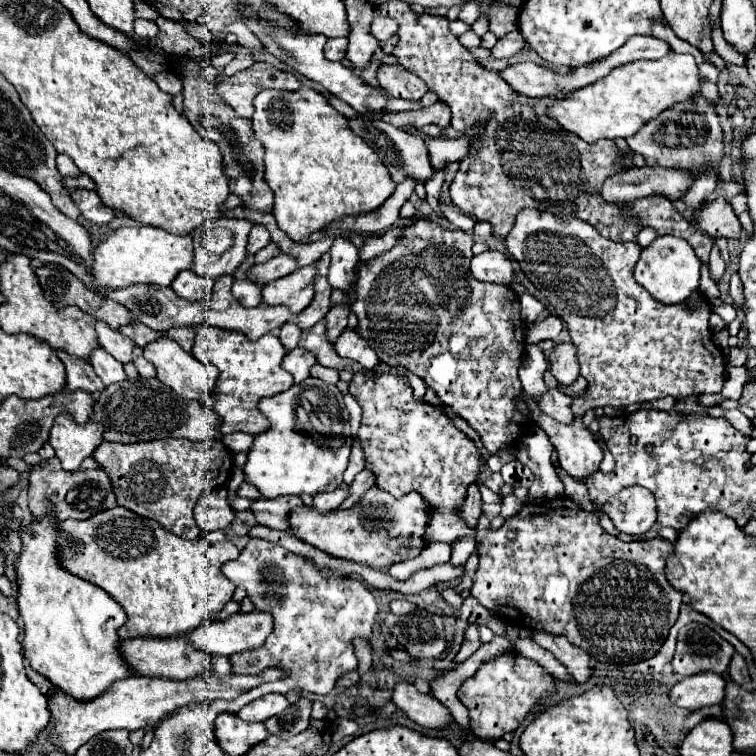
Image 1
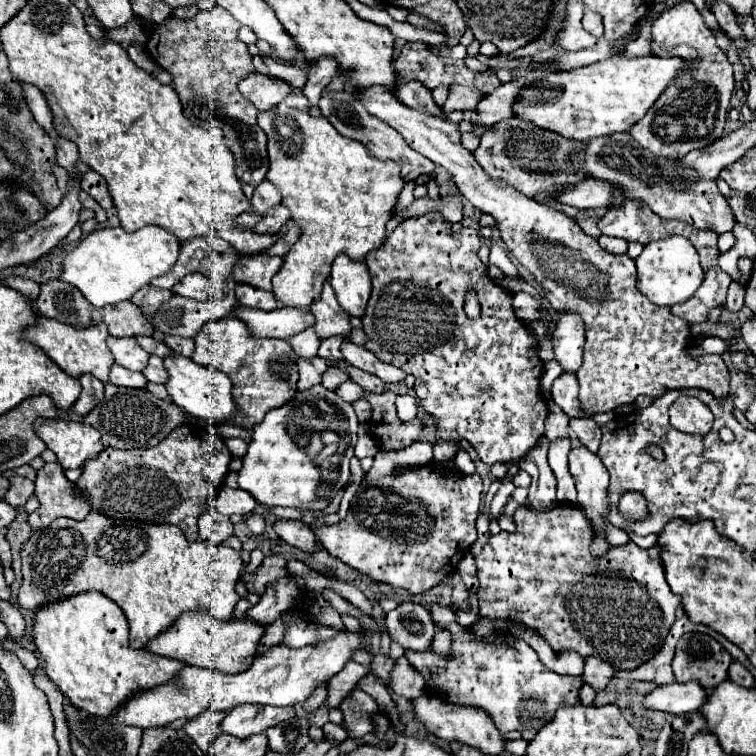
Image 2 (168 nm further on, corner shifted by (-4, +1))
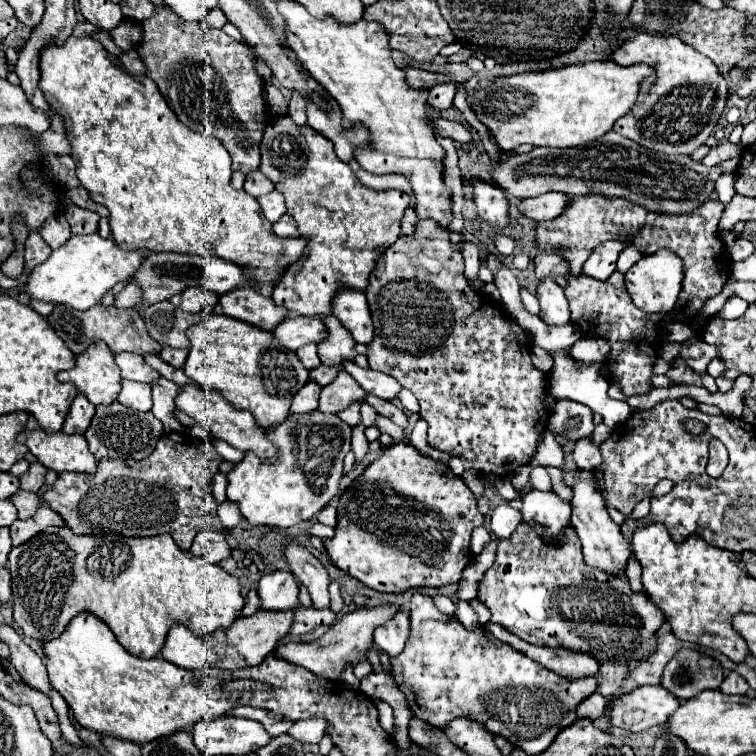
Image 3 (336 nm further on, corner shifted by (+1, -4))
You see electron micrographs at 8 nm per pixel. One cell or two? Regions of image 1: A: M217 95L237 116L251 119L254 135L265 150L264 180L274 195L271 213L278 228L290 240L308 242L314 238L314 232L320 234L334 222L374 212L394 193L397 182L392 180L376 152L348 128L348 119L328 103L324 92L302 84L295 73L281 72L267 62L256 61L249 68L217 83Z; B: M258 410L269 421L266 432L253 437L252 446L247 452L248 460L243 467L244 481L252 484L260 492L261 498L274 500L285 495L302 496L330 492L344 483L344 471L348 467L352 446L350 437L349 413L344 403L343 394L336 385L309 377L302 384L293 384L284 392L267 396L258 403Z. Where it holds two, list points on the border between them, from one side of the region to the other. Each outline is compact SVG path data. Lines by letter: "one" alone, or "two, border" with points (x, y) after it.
A: two, border (302, 84), (295, 91), (271, 88), (262, 89), (252, 100), (253, 111), (251, 118)
B: one

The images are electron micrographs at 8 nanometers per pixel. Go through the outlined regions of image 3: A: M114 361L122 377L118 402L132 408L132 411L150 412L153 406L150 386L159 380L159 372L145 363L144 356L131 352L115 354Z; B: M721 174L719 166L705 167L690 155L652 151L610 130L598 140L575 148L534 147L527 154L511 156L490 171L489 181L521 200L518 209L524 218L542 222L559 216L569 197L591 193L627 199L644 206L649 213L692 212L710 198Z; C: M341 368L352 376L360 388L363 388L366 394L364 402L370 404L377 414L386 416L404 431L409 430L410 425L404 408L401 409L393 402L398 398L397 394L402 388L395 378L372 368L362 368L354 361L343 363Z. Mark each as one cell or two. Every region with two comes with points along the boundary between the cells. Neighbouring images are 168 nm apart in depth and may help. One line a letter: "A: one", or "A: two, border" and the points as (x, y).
A: two, border (122, 379), (142, 382), (149, 387)
B: two, border (569, 196), (562, 191), (546, 191), (538, 196), (521, 200)
C: two, border (366, 395), (376, 395), (379, 398), (392, 401)

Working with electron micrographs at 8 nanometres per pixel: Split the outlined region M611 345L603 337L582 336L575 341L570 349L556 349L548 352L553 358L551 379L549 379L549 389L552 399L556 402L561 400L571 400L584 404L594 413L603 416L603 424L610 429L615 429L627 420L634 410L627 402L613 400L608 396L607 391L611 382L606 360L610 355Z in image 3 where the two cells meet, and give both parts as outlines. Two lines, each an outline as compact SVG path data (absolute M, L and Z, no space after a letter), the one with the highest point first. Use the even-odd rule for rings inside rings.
M582 336L570 347L570 352L579 363L606 363L611 345L603 337Z
M556 349L554 352L548 352L553 358L552 370L550 370L551 379L549 379L549 389L552 399L556 402L561 400L571 400L576 403L584 404L594 413L603 416L603 424L610 429L615 429L627 420L634 410L629 407L627 402L613 400L608 396L607 391L611 382L608 366L606 363L584 364L579 363L572 356L570 349Z

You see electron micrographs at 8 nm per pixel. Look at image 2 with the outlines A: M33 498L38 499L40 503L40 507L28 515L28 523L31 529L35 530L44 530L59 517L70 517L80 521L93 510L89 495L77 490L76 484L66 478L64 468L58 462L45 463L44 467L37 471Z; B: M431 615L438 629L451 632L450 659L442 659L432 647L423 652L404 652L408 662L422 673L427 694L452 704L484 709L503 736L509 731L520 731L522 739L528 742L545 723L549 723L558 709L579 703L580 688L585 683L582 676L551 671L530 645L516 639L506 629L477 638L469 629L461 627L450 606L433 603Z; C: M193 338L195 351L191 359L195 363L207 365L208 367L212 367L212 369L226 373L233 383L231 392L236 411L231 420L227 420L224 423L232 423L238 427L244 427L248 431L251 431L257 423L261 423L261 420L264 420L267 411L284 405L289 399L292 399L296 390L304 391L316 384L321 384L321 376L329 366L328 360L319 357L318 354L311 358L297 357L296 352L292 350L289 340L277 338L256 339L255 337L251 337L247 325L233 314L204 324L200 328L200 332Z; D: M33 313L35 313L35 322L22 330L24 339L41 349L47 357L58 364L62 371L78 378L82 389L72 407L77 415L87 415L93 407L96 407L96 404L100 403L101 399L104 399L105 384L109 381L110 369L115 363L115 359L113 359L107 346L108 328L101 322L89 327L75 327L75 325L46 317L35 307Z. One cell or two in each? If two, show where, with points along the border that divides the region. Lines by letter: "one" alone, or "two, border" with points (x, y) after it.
A: one
B: one
C: two, border (298, 357), (295, 361), (298, 374), (297, 389)
D: two, border (77, 377), (81, 374), (89, 373), (99, 378), (104, 384)

